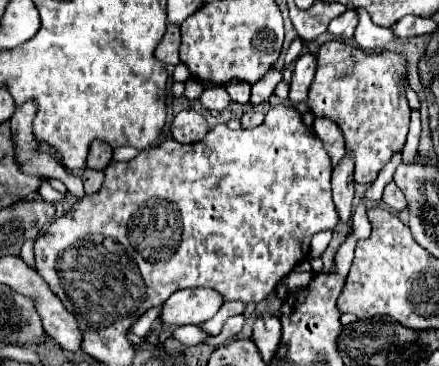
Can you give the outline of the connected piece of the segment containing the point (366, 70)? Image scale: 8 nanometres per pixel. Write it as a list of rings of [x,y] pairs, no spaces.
[[[330,40],[318,50],[318,70],[310,86],[308,108],[316,116],[332,118],[344,130],[346,148],[356,158],[356,182],[374,182],[392,154],[404,148],[410,122],[404,86],[406,58],[398,52],[364,52],[340,40]]]

